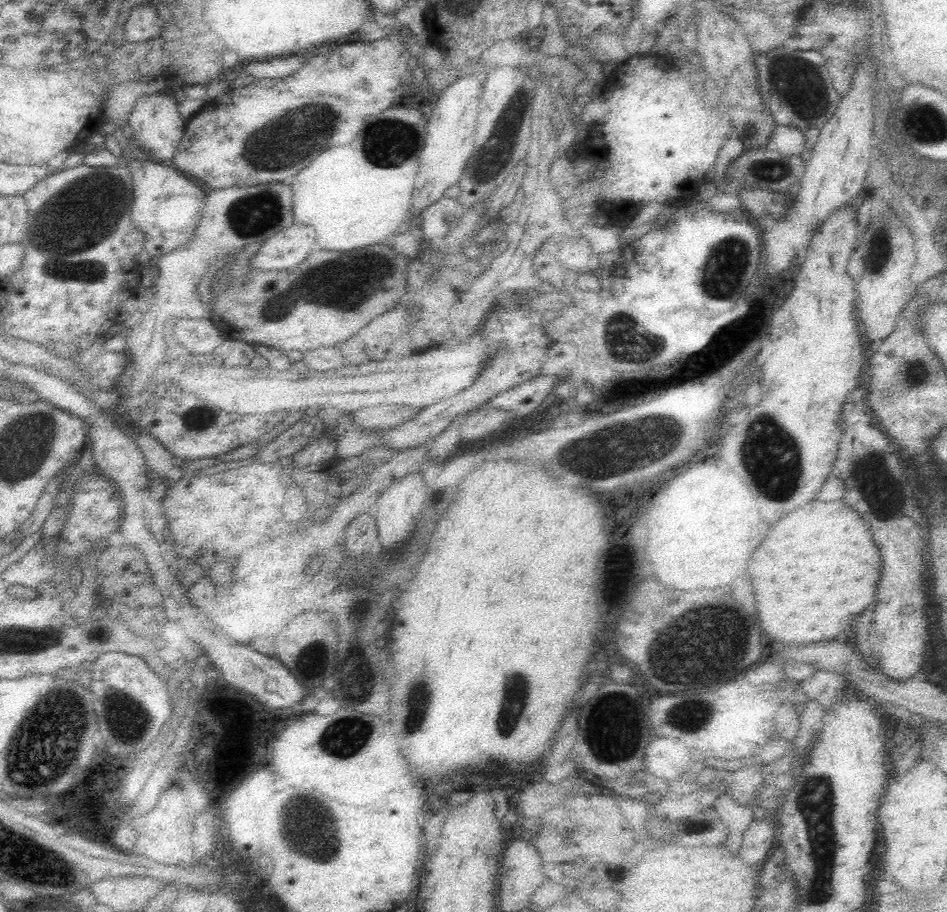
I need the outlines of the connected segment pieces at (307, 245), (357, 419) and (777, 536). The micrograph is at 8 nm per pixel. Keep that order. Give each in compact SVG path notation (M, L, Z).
M295 225L277 233L258 247L247 265L249 272L260 271L269 275L299 266L312 250L316 250L314 238L316 232L309 225Z
M376 405L368 408L362 408L351 413L352 424L366 431L381 431L398 426L406 420L416 416L420 408L414 408L412 405Z
M840 500L810 502L800 508L800 512L796 510L792 516L776 520L776 524L772 524L772 532L760 540L760 548L752 552L752 564L748 564L756 592L760 628L772 638L784 642L818 642L838 636L876 598L874 592L884 570L876 550L868 526Z

